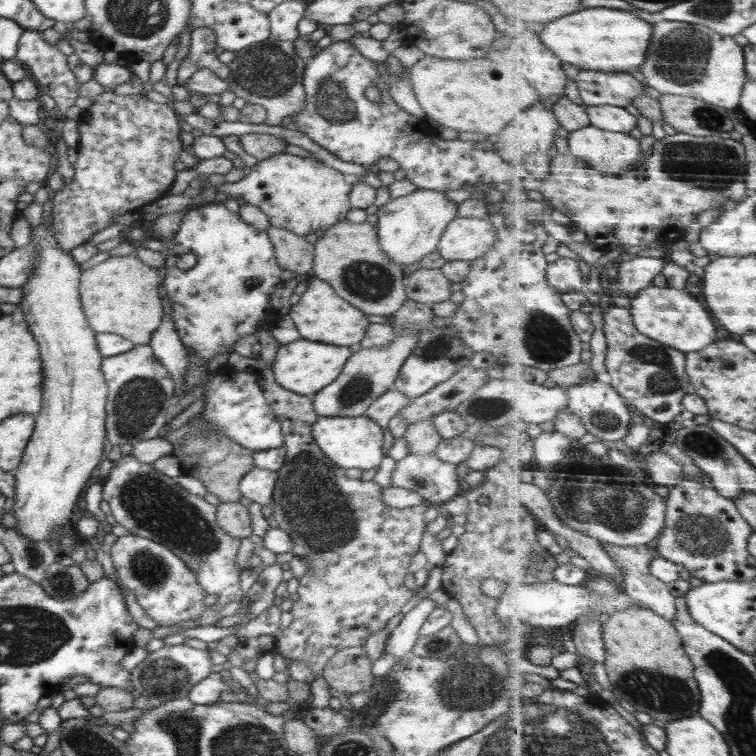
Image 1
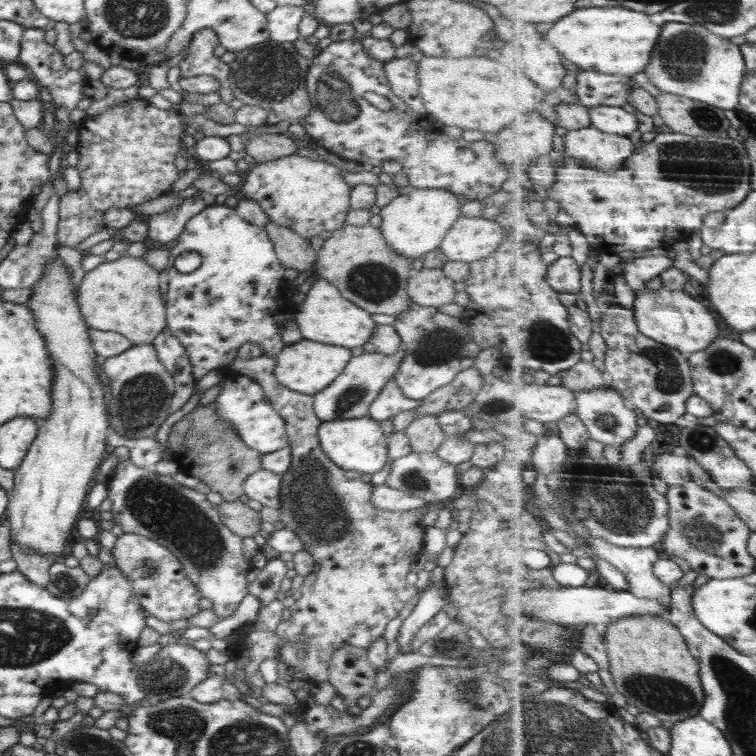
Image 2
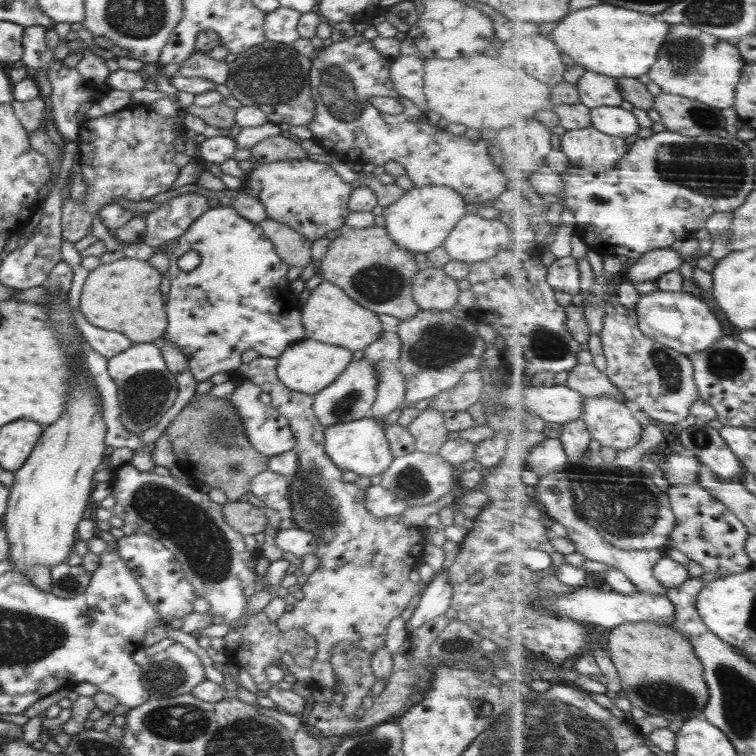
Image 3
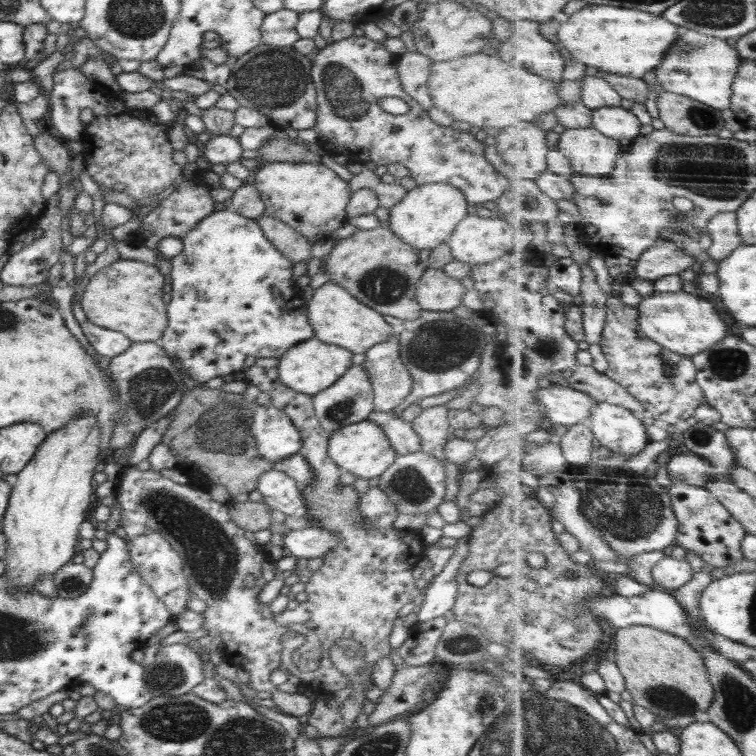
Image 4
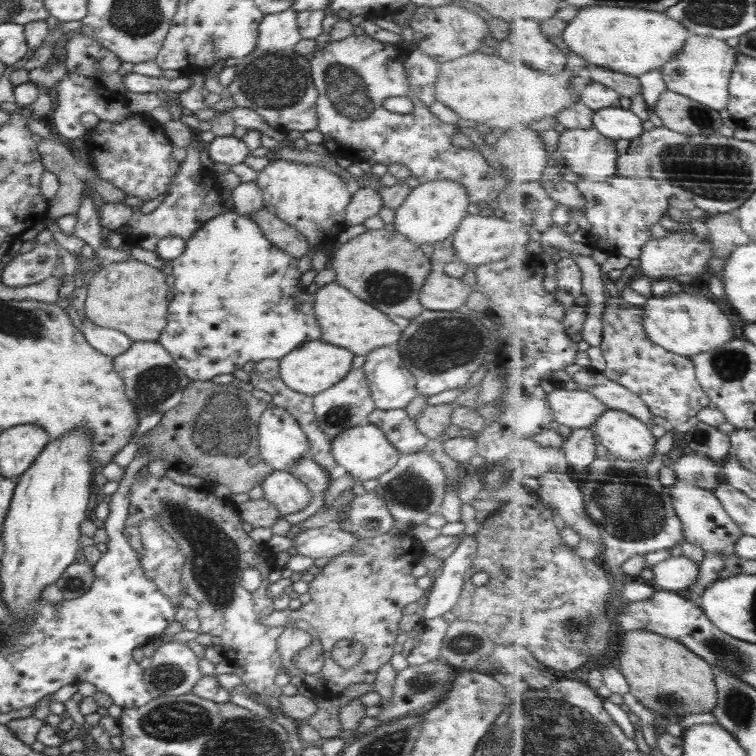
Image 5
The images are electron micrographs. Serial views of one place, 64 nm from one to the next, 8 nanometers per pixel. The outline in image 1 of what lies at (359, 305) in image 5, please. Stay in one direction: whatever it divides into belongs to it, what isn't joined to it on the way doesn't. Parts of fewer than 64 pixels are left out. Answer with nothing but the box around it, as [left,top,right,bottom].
[289,277,370,348]

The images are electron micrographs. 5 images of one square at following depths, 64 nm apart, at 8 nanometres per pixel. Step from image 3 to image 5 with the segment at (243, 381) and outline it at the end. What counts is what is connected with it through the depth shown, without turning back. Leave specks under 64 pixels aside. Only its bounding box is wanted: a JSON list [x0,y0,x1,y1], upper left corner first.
[258,405,310,471]

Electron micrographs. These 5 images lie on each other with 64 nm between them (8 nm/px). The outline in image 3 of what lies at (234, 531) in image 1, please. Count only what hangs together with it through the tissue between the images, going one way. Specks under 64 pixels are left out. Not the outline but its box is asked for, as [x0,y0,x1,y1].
[222,501,269,535]

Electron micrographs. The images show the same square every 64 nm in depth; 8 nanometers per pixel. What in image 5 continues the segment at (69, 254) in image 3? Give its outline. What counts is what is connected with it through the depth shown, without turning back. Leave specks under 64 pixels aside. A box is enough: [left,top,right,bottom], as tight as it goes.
[81,319,134,359]

